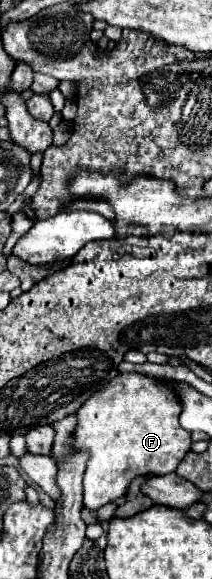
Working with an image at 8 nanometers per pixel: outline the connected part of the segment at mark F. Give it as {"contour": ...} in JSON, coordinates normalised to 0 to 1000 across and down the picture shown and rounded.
{"contour":[[[594,642],[528,653],[462,680],[425,684],[415,694],[368,708],[368,739],[349,750],[349,774],[415,777],[425,794],[396,819],[396,874],[415,881],[462,881],[472,874],[575,860],[604,846],[604,836],[642,822],[679,819],[792,819],[821,815],[849,794],[896,781],[896,746],[840,736],[840,684],[802,667],[745,663],[745,653],[689,649],[660,642]]]}

